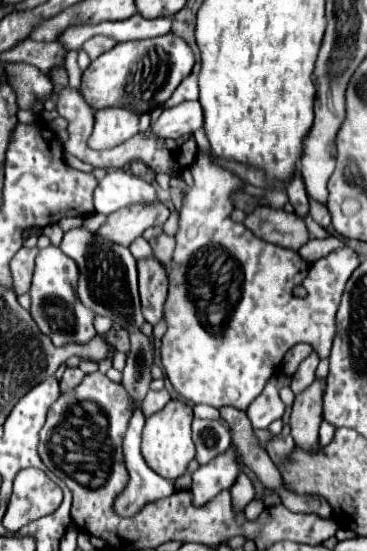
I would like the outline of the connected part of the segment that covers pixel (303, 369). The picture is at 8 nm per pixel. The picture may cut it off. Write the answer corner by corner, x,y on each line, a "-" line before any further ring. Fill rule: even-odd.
312,351
312,353
310,353
310,355
300,363
298,371
294,373
292,385
290,385
290,387
292,387
292,391
294,391
296,395
308,387
308,381
312,383
312,381
316,379
316,367
318,367
318,361
320,361
318,353
316,353
316,351

